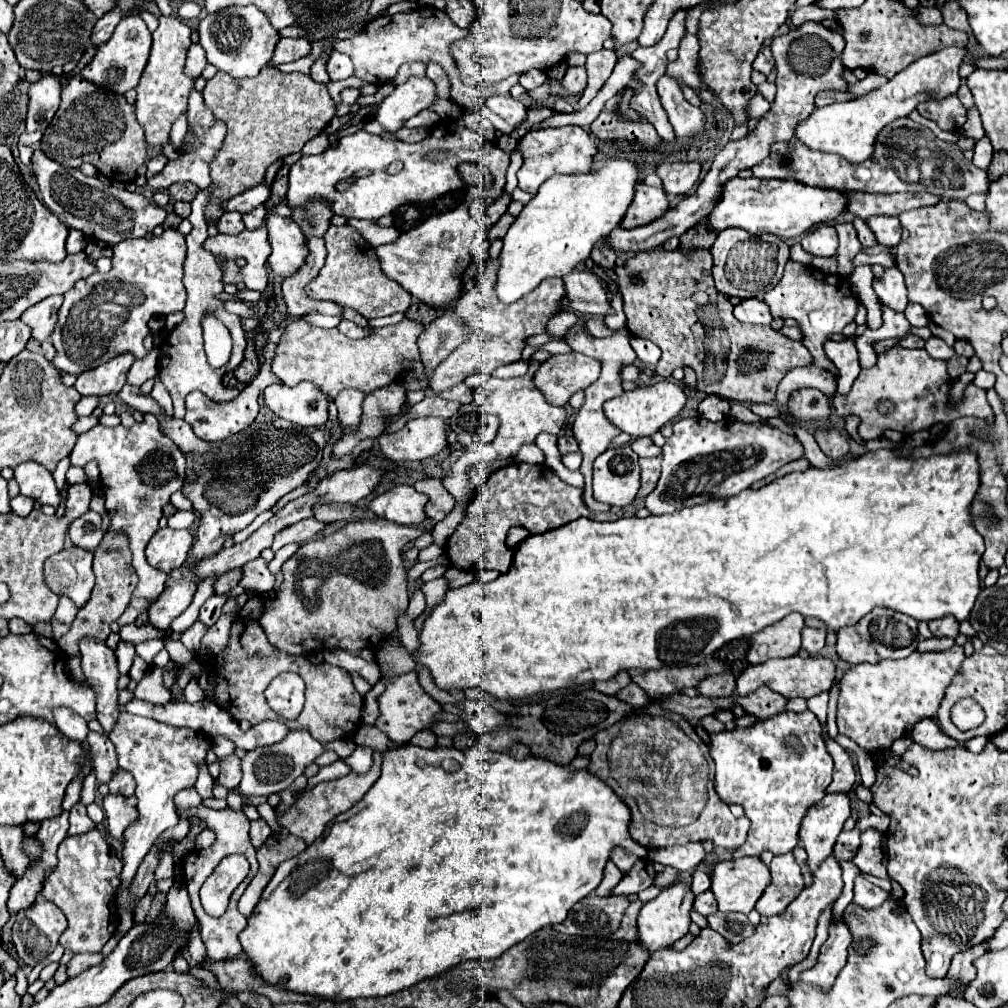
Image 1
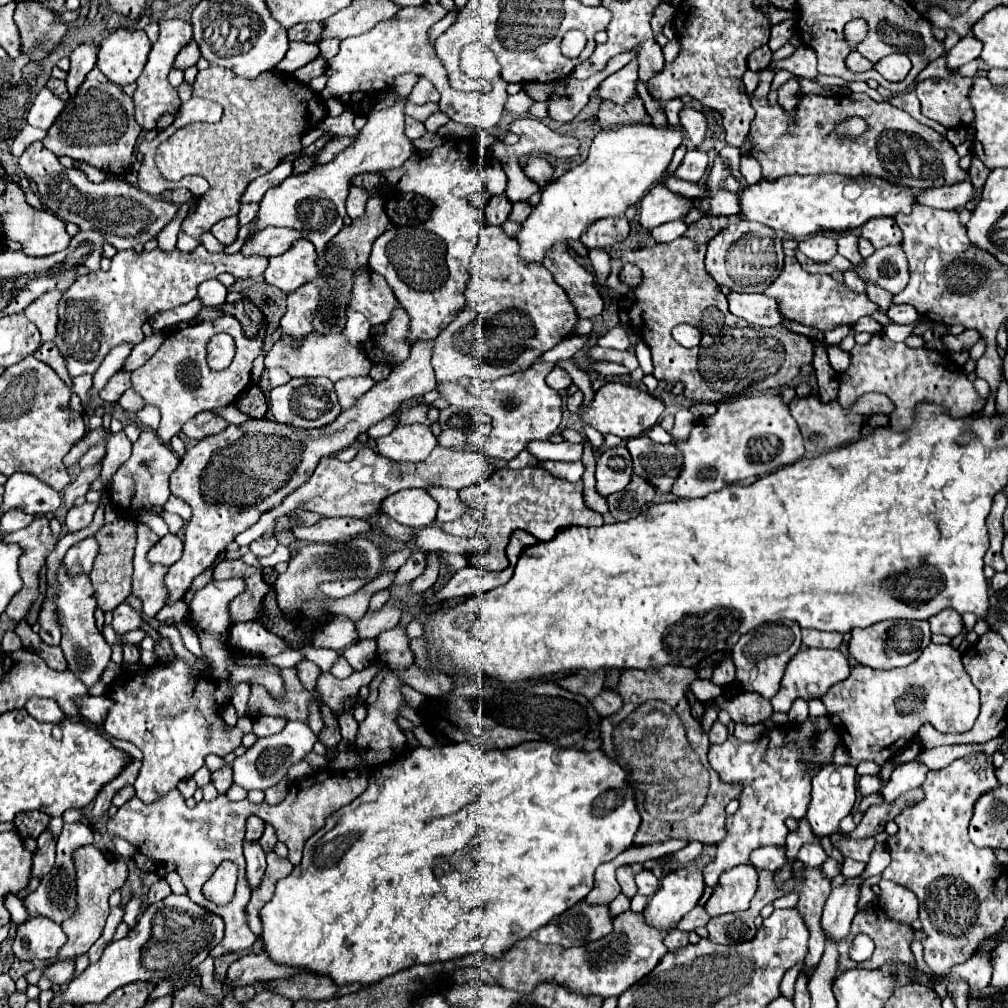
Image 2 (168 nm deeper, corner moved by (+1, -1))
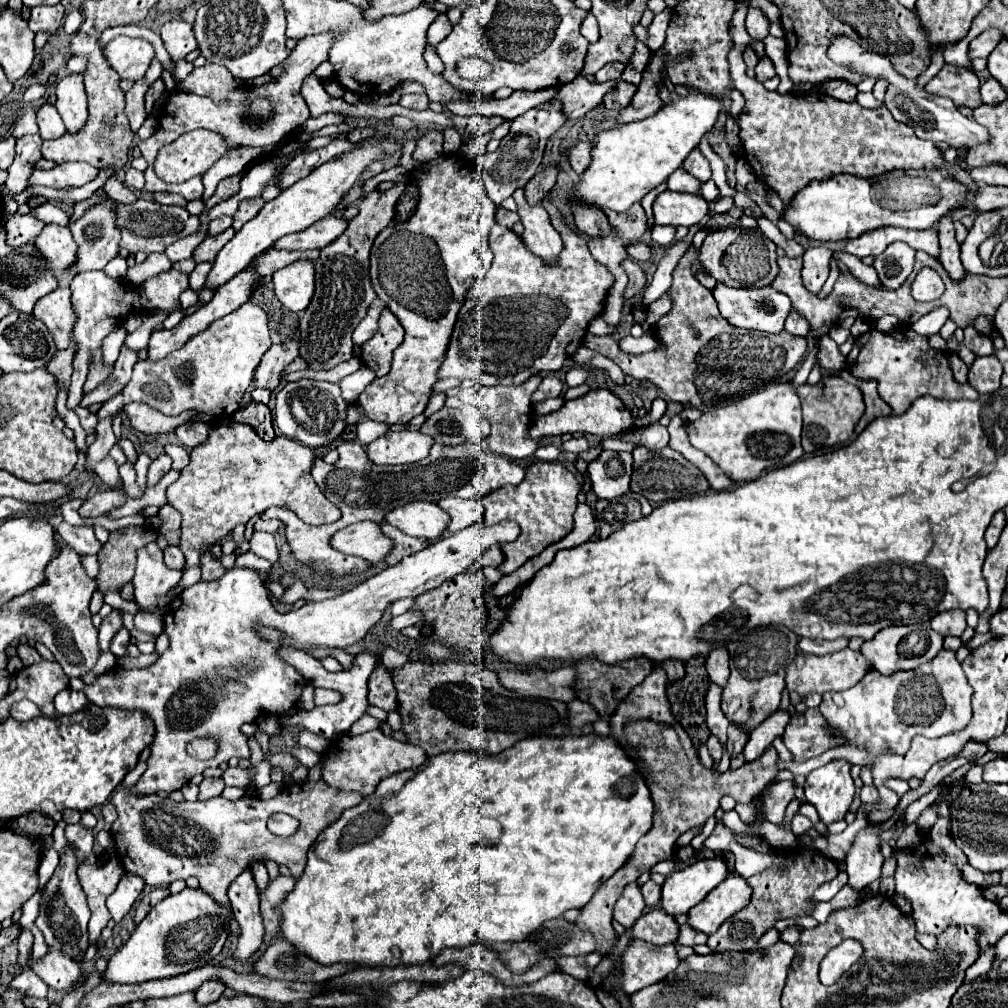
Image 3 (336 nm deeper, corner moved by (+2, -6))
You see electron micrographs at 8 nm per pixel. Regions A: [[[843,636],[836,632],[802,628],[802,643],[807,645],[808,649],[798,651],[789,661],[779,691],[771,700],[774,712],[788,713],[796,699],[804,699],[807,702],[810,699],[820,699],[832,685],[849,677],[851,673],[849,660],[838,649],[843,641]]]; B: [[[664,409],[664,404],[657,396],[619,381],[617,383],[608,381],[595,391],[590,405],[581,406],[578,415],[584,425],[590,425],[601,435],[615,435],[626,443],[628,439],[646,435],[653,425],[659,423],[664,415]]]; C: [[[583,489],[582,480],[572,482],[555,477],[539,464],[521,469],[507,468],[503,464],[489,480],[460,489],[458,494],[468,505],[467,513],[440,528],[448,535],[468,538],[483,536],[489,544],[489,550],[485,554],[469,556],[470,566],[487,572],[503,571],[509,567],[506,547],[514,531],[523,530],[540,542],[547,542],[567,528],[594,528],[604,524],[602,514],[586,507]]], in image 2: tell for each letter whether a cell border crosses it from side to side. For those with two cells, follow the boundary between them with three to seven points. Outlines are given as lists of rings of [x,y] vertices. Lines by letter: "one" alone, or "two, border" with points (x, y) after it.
A: two, border (808, 648), (823, 648), (837, 649)
B: one
C: one

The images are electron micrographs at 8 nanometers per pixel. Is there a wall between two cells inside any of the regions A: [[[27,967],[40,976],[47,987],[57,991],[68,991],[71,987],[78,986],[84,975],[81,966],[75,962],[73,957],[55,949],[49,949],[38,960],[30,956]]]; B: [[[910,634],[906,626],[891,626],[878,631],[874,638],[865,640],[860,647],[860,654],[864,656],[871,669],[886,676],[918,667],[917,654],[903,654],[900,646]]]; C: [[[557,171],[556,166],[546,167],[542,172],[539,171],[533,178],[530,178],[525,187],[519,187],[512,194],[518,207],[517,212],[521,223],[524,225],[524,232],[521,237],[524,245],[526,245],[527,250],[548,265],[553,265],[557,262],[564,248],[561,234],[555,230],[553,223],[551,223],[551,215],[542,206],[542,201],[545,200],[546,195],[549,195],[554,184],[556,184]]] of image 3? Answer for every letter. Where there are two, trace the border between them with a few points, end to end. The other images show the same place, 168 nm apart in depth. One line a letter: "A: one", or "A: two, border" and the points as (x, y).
A: one
B: one
C: two, border (525, 187), (525, 201), (531, 205), (541, 205)

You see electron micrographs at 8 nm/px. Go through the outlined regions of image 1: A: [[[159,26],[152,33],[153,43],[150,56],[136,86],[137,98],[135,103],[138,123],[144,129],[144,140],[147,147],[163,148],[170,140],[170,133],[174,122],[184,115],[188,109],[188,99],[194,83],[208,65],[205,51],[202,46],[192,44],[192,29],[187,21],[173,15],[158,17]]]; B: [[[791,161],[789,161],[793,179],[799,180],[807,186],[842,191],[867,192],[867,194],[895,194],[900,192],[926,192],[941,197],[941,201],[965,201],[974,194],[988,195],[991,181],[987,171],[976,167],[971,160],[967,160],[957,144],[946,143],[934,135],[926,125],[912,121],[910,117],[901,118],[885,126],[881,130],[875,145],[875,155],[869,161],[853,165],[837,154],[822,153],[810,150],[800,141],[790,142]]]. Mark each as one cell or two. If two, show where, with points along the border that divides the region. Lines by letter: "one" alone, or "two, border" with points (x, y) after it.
A: two, border (192, 44), (187, 50), (184, 70), (196, 79)
B: one

